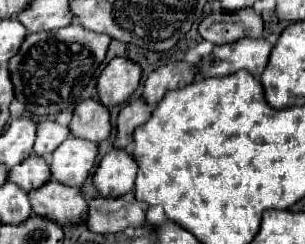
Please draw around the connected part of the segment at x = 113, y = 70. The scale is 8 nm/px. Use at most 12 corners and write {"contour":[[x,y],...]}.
{"contour":[[113,58],[97,80],[97,100],[123,104],[139,86],[141,66]]}

